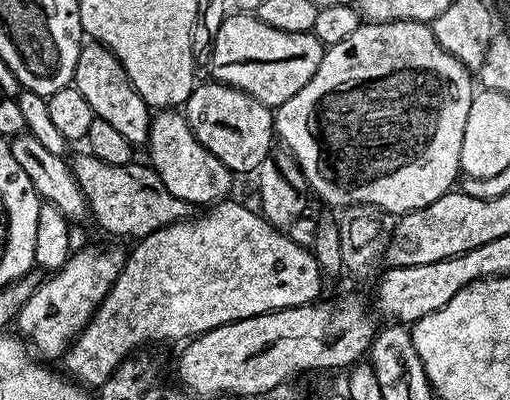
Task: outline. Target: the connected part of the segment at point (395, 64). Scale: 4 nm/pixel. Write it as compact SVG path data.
M366 20L356 28L356 32L352 32L352 36L347 36L345 40L340 40L340 44L329 47L323 53L320 68L316 68L312 80L308 80L308 84L304 84L304 88L300 88L300 92L296 92L292 100L284 100L284 104L274 110L274 133L277 141L289 150L298 162L309 189L315 195L318 193L328 205L338 206L337 208L374 205L385 211L387 215L401 216L432 204L432 200L440 200L440 196L451 193L453 186L450 185L454 181L455 183L459 181L462 169L460 148L464 144L464 124L468 124L468 108L472 108L475 93L476 82L471 71L467 70L464 64L460 64L456 56L440 48L433 29L427 23Z

